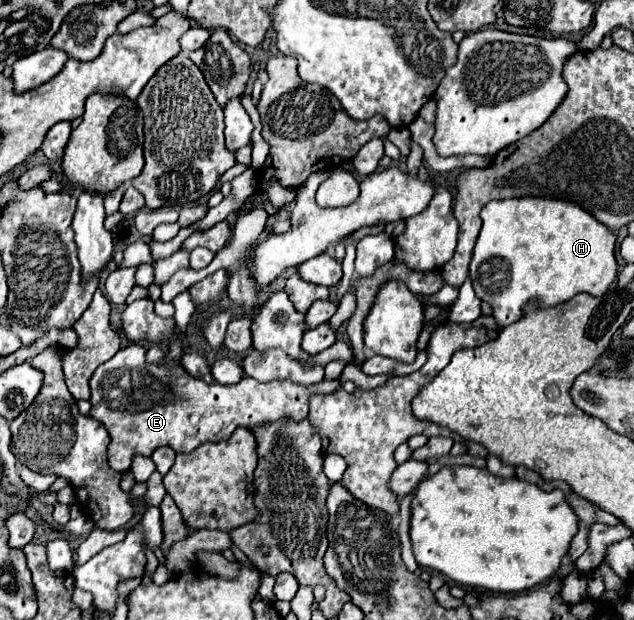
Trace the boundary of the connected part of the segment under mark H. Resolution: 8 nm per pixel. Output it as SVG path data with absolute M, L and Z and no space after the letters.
M507 198L491 200L481 210L481 232L473 248L473 260L469 264L469 276L473 280L475 294L493 304L493 318L499 326L509 326L511 322L525 316L525 306L535 302L537 306L557 306L573 296L587 292L591 296L603 296L617 278L615 260L615 236L613 232L599 224L589 212L571 204L567 200L555 198Z

